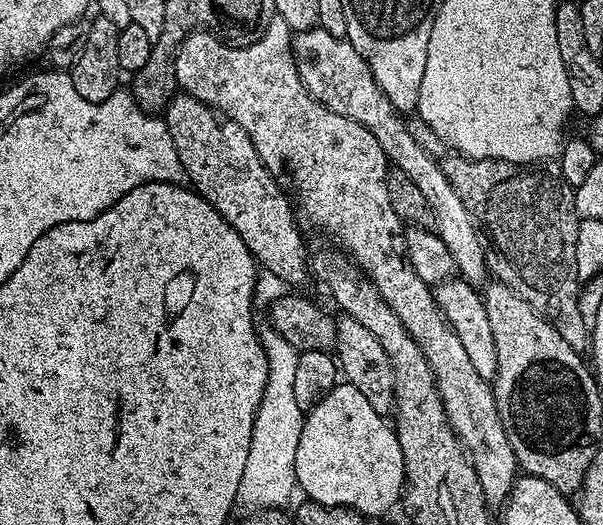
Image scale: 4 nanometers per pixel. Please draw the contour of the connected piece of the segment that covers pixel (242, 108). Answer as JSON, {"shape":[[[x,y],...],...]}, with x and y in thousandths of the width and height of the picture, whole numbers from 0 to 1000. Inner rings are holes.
{"shape":[[[453,44],[423,86],[385,90],[381,84],[368,86],[363,78],[368,76],[348,59],[325,59],[305,74],[297,103],[290,109],[290,152],[295,168],[313,183],[325,185],[375,229],[396,236],[418,267],[426,295],[444,318],[476,314],[483,328],[489,375],[496,381],[494,404],[502,404],[532,442],[544,444],[589,495],[587,510],[607,530],[615,549],[652,592],[652,600],[658,600],[692,661],[698,661],[721,716],[738,790],[751,821],[761,830],[761,842],[774,857],[781,888],[791,897],[791,912],[798,920],[798,935],[809,964],[833,964],[854,924],[857,888],[851,851],[844,851],[844,836],[824,783],[821,743],[816,728],[791,714],[765,646],[758,646],[758,630],[745,623],[738,600],[725,585],[716,545],[700,535],[675,495],[672,429],[645,387],[645,309],[632,272],[625,272],[622,259],[605,242],[599,242],[599,234],[572,219],[559,219],[559,211],[546,211],[546,204],[534,200],[506,168],[502,152],[496,149],[496,130],[489,124],[486,59],[478,48]]]}

